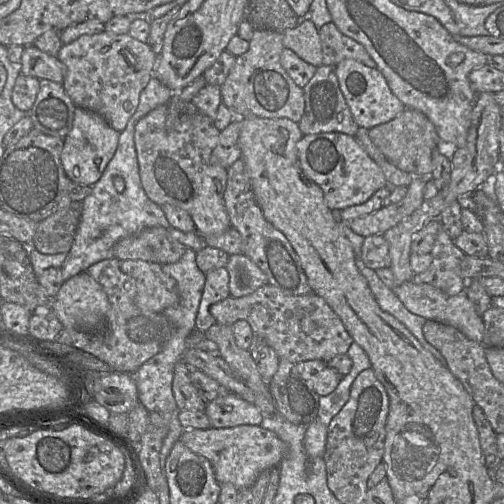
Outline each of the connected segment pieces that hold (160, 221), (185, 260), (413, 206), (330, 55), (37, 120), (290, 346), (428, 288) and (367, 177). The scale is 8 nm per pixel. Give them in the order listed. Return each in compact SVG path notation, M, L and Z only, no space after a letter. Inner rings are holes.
M152 77L140 94L139 105L130 118L126 128L120 132L118 146L114 156L107 164L100 179L92 186L91 193L82 202L82 214L70 251L61 267L62 277L66 281L85 272L91 265L113 258L113 246L119 240L137 234L145 228L161 226L169 228L169 222L162 208L146 195L139 175L139 165L134 143L136 123L153 109L167 104L175 93ZM121 176L125 181L125 190L118 193L113 178Z
M189 248L186 249L178 262L164 264L162 265L162 270L176 281L180 298L177 305L167 308L163 312L172 326L172 333L163 344L161 350L132 375L137 386L138 400L149 413L172 413L169 431L160 449L160 465L164 469L167 456L184 432L184 428L178 418L180 410L177 407L172 389L174 368L179 361L182 361L183 354L187 348L196 346L205 339L205 332L200 332L196 329L195 321L205 285L205 274L196 264L196 252Z
M415 177L407 187L407 193L401 201L389 206L383 206L364 217L351 220L347 225L352 231L363 237L383 235L422 205L425 184L428 180L431 180L431 178Z
M333 22L321 27L319 37L323 65L336 67L338 63L345 59L354 59L370 68L377 67L365 47L343 34Z
M40 80L39 92L28 115L34 128L64 139L72 128L75 109L76 105L61 83Z
M268 283L249 295L240 298L229 296L213 304L210 313L222 325L232 326L238 320L245 320L253 334L271 346L279 359L293 364L309 360L328 362L337 355L346 354L354 342L340 318L323 298L314 293L286 295Z
M390 267L379 268L375 270L375 272L384 285L393 291L401 303L411 313L421 316L426 320L433 320L450 325L463 333L468 339L482 343L484 334L483 320L481 316L477 314L464 292L455 296L449 296L429 284L415 284L413 281L397 285Z
M340 132L303 135L296 148L303 174L322 189L325 204L330 210L342 211L363 204L377 190L388 185L381 168L355 137Z

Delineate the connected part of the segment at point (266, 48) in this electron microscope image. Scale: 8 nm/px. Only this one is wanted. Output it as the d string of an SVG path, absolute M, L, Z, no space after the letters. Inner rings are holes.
M254 30L247 52L236 57L225 82L219 87L222 103L239 118L288 118L297 124L304 109L303 88L295 84L280 62L283 33Z

